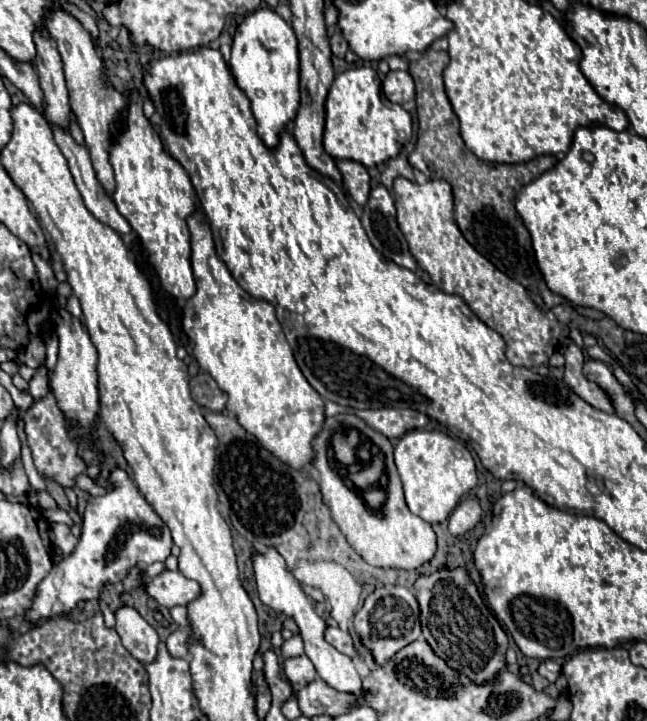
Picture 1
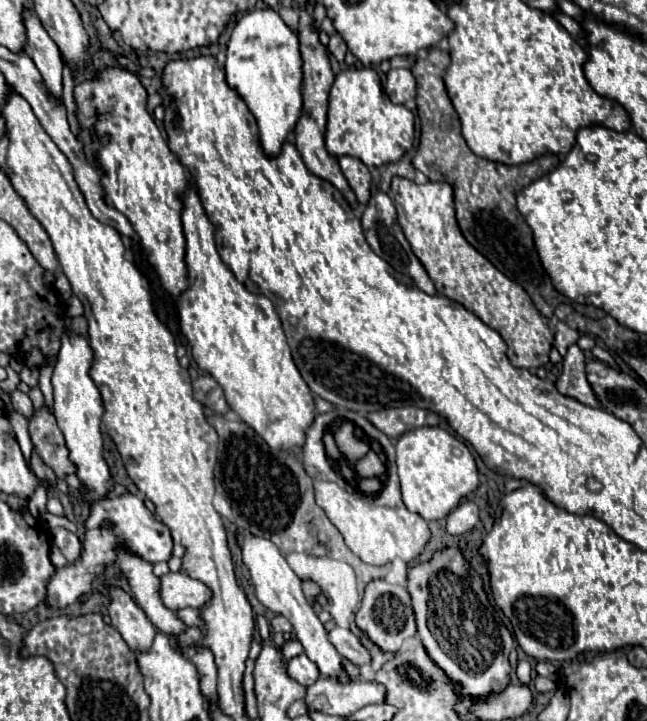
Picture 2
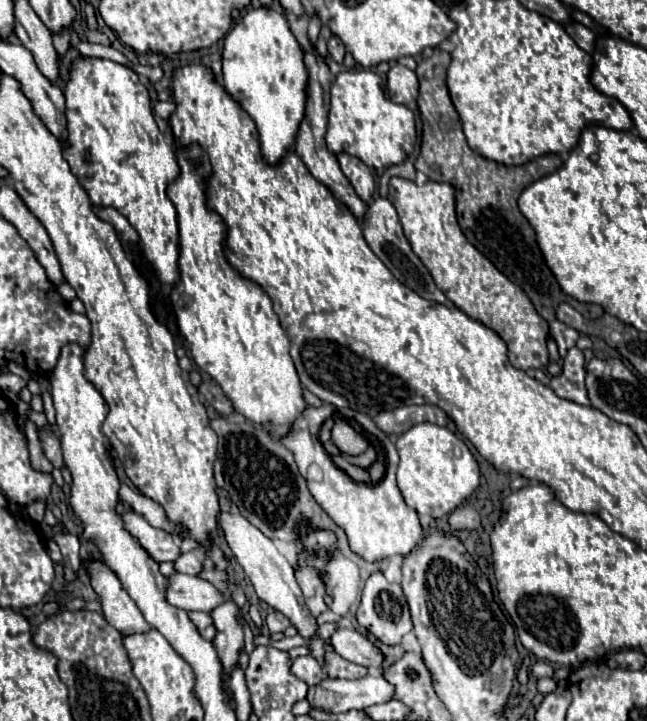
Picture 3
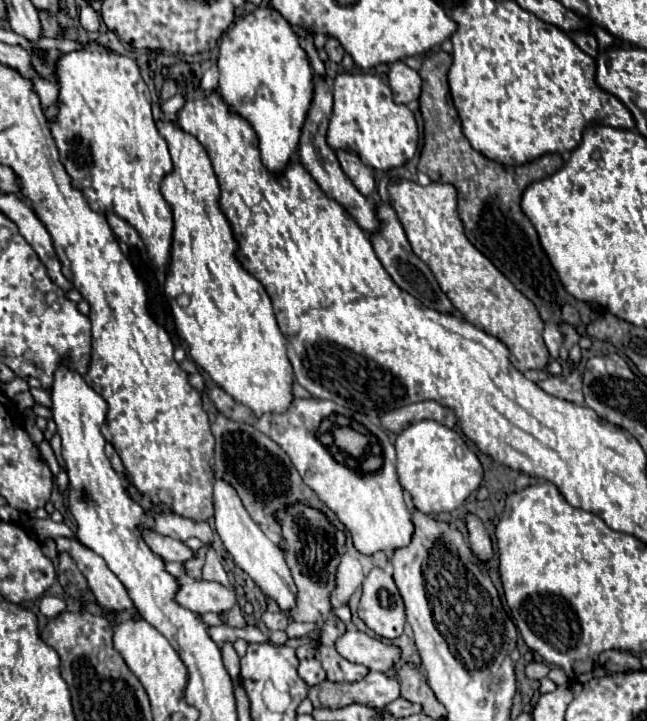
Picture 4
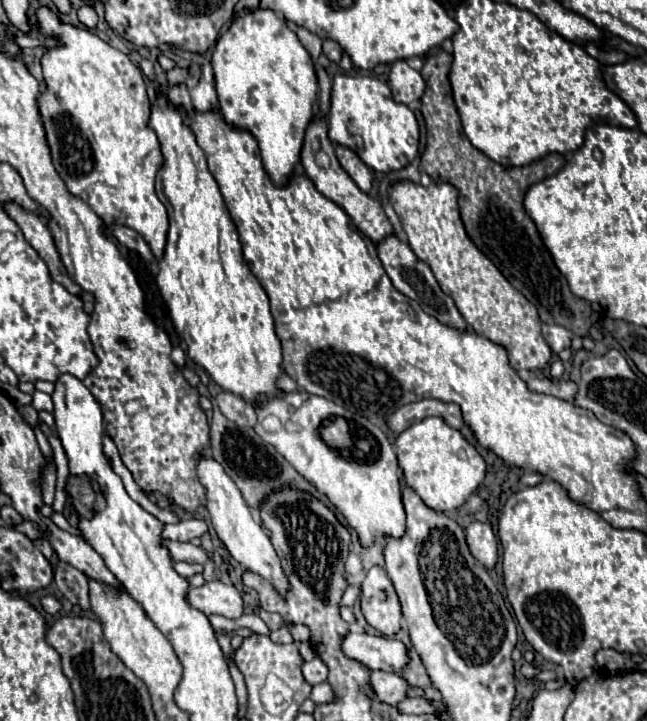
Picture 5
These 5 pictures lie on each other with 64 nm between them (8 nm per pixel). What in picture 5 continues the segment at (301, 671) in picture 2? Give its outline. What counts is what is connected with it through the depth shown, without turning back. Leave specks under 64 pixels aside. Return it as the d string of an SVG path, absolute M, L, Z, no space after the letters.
M314 658L310 662L304 662L302 672L304 672L304 680L308 684L312 684L312 686L328 680L328 668L326 668L326 664L320 658Z

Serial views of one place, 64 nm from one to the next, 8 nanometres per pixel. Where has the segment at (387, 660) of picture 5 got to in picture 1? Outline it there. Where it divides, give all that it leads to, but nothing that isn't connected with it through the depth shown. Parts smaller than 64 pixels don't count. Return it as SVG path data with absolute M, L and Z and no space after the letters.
M338 626L336 628L326 628L326 640L342 654L350 656L350 658L360 658L358 650L354 648L354 640L350 636L350 632L346 630L340 630Z

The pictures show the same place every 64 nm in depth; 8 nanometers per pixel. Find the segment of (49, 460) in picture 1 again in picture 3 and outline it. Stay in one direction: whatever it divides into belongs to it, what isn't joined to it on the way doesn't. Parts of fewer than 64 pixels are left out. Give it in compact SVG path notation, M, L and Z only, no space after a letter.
M46 428L40 430L40 442L42 442L42 448L44 448L44 454L48 456L48 460L56 466L56 468L62 468L64 466L64 460L62 460L62 450L60 450L60 438L58 434L52 434Z

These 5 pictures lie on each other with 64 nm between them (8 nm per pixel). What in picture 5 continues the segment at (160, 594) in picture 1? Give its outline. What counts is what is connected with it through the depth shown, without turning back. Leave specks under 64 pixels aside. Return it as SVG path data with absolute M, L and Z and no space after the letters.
M220 580L206 582L200 588L190 588L188 602L206 616L220 614L226 618L240 618L244 610L240 592L232 584L222 584Z

